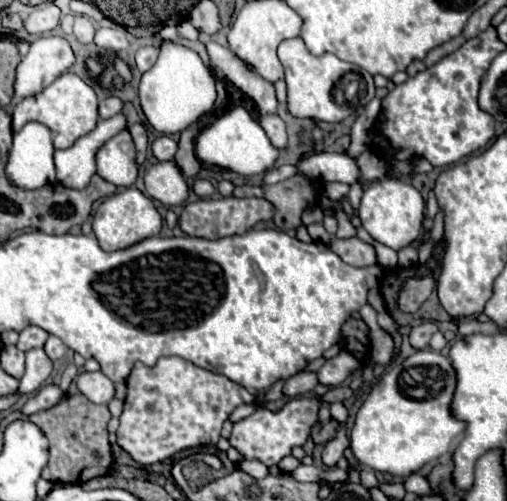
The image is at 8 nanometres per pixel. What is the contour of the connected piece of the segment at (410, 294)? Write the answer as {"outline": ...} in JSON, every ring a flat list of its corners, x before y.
{"outline":[[424,276,420,280,408,280,404,284,404,290,400,292,400,298,398,298,398,304,404,312,416,312,418,306,430,296,434,288,434,278,432,276]]}

